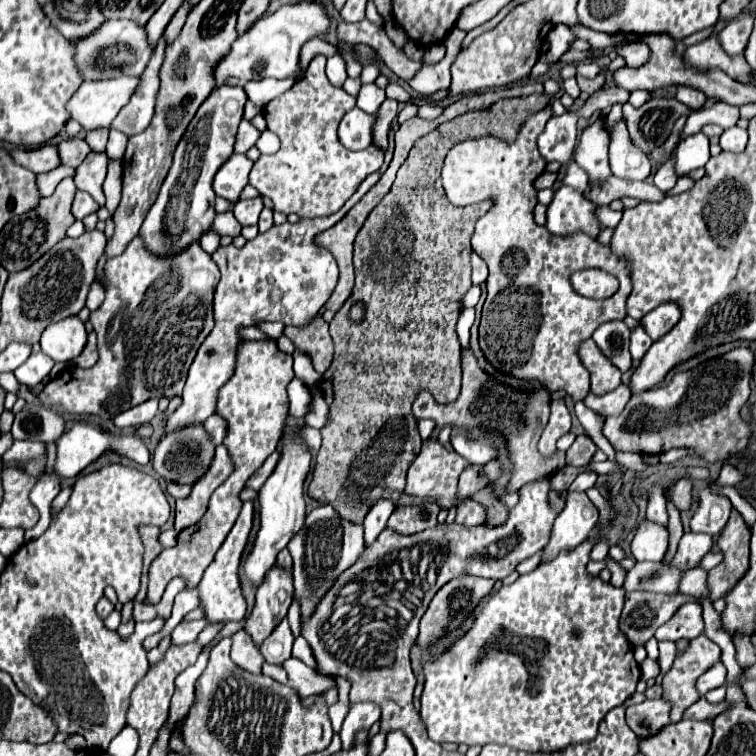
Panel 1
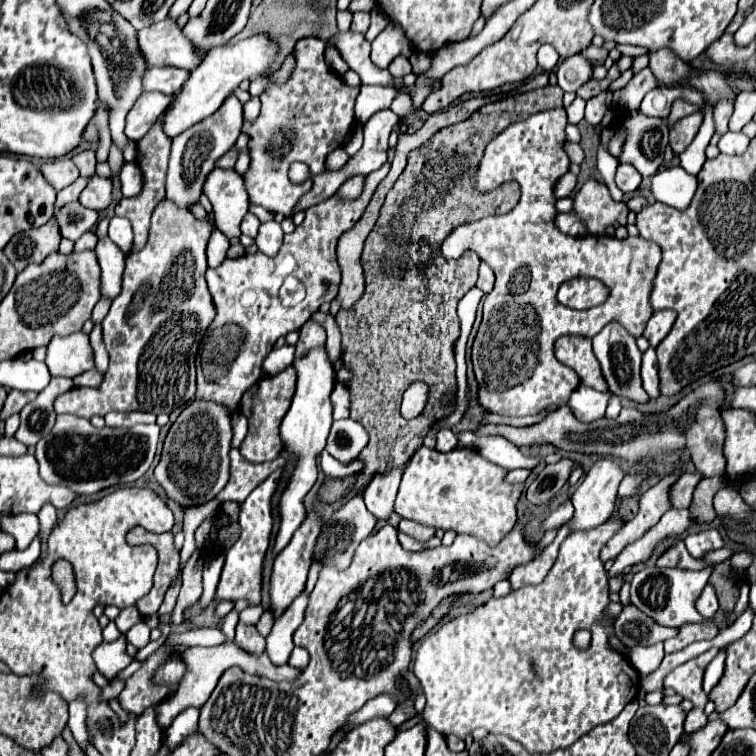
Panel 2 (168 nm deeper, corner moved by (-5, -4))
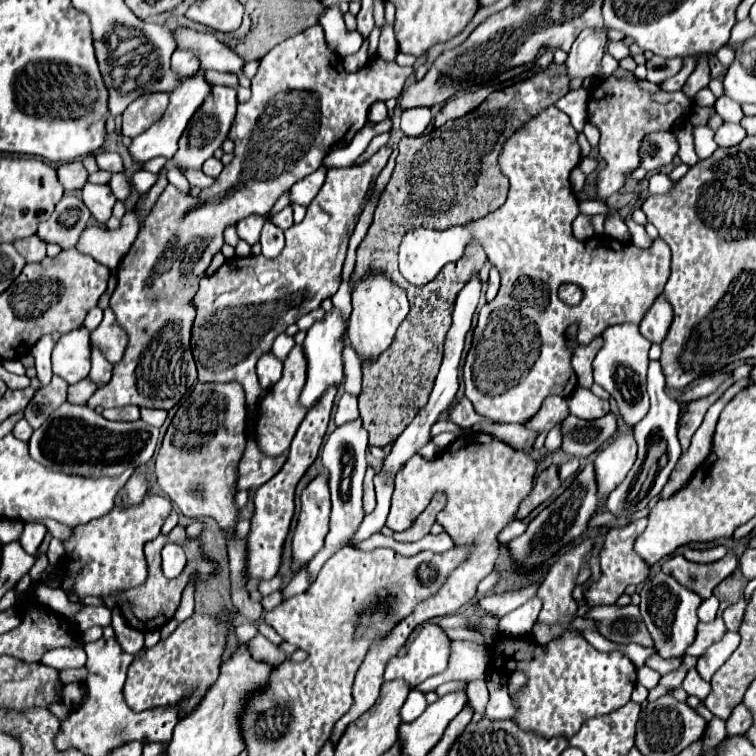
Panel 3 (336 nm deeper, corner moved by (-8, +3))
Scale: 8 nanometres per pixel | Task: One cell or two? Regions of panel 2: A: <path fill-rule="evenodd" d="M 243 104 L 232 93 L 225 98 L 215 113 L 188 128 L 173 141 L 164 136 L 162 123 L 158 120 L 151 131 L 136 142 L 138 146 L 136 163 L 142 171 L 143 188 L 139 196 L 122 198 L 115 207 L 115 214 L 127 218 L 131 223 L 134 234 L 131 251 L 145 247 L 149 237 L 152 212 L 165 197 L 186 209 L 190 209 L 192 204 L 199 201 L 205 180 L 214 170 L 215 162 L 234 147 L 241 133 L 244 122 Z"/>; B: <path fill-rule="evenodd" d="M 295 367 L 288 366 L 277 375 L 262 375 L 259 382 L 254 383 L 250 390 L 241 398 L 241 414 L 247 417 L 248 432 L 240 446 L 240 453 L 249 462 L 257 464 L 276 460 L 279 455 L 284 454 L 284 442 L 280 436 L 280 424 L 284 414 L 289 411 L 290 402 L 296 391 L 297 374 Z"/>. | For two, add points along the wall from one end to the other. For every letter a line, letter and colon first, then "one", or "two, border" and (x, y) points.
A: two, border (172, 141), (169, 146), (165, 173), (166, 196)
B: one

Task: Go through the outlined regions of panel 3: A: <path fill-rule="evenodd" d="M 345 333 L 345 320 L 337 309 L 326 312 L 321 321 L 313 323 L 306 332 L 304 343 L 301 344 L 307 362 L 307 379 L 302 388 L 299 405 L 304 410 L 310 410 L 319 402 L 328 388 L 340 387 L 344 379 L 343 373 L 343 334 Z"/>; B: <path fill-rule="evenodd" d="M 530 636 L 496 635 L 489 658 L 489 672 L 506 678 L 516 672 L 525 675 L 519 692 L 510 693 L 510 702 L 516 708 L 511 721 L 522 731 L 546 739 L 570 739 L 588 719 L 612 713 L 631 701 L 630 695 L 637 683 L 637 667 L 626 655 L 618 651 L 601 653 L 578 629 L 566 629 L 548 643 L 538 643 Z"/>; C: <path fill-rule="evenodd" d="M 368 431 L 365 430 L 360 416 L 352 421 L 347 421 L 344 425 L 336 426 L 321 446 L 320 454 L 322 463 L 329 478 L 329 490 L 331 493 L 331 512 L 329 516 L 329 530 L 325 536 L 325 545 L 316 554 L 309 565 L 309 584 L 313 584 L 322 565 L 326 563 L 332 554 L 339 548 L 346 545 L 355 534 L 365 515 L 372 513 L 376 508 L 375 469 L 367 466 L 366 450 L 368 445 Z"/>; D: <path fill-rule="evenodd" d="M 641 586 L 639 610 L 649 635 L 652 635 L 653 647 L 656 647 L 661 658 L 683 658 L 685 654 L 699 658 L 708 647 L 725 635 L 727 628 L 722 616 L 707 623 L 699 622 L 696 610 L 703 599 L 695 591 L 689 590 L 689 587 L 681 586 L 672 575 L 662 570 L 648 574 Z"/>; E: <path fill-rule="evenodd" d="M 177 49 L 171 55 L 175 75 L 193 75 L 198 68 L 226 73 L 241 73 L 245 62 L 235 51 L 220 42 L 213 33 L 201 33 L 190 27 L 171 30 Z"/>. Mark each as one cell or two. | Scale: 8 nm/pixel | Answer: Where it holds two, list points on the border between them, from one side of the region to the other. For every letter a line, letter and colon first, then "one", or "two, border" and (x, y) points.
A: one
B: one
C: two, border (367, 466), (362, 479), (362, 511), (365, 514)
D: two, border (699, 622), (696, 626), (694, 638), (686, 648), (686, 653)
E: two, border (177, 48), (190, 49), (194, 53), (199, 67)

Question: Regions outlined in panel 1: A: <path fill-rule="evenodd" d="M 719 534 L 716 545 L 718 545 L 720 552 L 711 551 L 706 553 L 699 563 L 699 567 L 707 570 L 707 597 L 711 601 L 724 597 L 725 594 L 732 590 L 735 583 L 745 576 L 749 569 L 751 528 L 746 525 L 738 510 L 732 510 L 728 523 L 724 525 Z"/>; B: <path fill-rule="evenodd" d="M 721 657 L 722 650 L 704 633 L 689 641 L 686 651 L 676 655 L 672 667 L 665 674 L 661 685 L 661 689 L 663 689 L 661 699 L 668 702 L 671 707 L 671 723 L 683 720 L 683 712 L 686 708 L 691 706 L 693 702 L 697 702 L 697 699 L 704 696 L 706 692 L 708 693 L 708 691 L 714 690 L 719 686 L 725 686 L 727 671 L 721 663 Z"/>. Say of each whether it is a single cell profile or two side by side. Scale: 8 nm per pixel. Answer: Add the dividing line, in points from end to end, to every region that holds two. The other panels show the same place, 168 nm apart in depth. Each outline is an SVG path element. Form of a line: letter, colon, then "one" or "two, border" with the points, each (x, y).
A: two, border (720, 551), (722, 554), (721, 560), (707, 570)
B: two, border (720, 662), (718, 661), (712, 665), (695, 682), (694, 687), (700, 696)

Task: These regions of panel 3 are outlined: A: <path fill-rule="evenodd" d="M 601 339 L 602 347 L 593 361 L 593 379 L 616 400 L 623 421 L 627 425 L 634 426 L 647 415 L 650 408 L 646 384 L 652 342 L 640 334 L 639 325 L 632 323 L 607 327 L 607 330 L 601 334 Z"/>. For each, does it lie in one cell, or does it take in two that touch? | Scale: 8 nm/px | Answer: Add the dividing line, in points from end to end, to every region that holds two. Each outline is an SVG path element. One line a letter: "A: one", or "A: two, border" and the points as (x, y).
A: one

